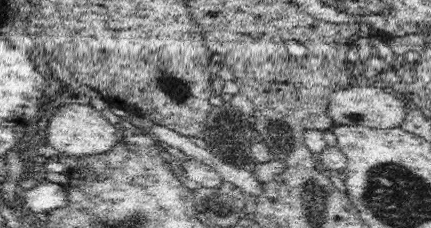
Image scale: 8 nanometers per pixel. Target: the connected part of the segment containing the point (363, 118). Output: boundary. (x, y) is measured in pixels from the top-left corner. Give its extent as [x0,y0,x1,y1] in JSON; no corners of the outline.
[327,86,406,129]

